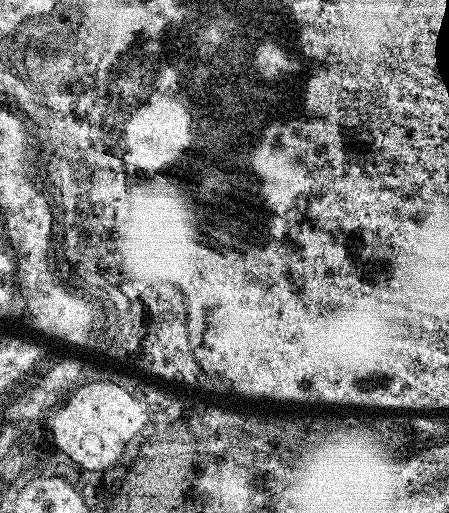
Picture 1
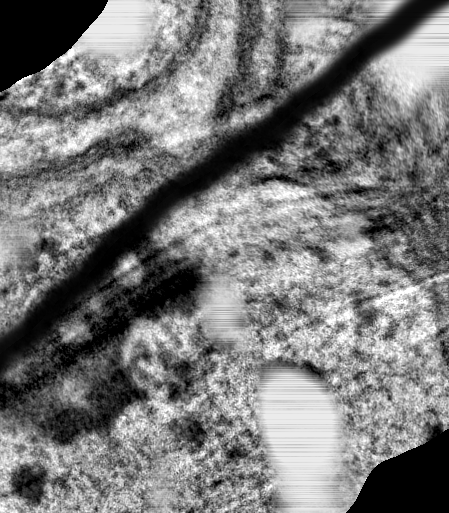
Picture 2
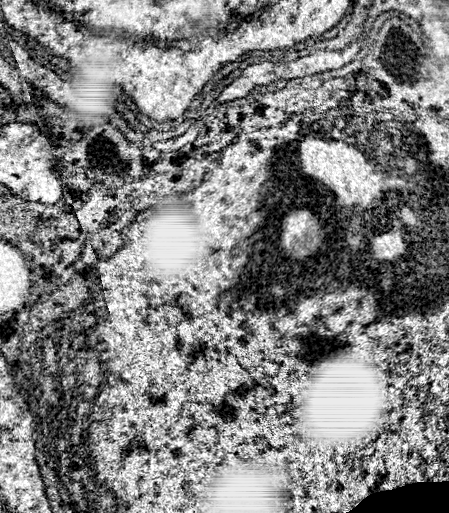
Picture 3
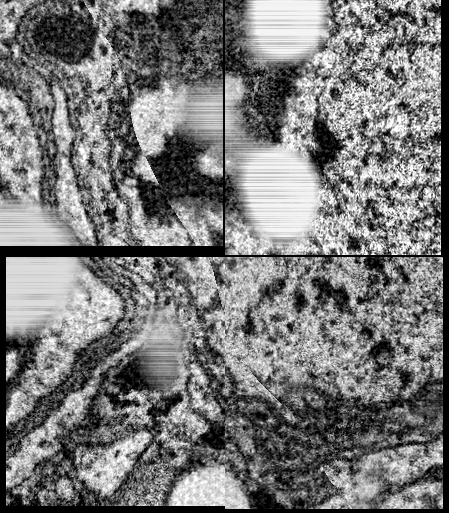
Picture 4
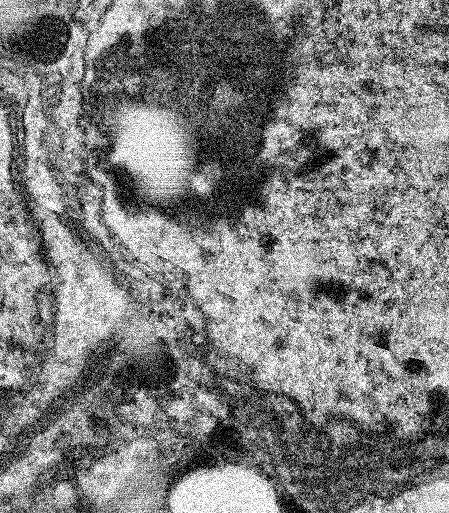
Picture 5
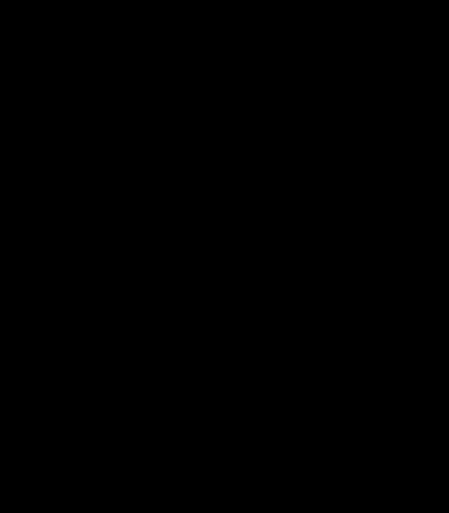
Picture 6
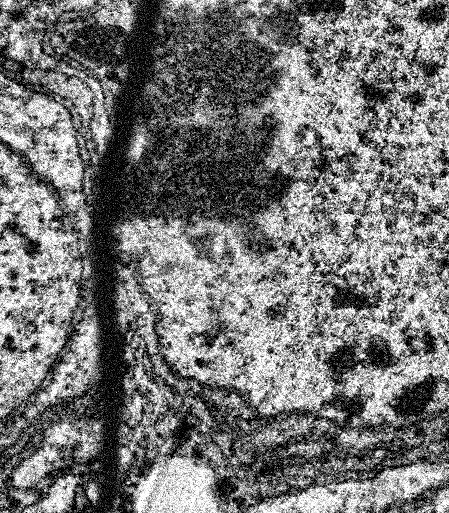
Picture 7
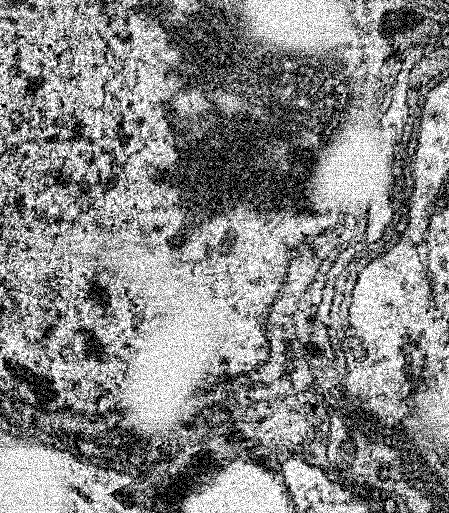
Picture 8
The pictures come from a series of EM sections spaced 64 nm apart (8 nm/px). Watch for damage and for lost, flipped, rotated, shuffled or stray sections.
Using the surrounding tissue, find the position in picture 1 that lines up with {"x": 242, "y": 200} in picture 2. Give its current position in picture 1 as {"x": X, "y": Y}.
{"x": 242, "y": 359}

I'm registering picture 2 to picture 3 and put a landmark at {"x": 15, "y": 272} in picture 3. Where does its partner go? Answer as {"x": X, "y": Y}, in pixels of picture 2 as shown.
{"x": 383, "y": 88}

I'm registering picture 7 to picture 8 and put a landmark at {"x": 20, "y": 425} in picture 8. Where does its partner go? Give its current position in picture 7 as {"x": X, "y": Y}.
{"x": 441, "y": 440}

